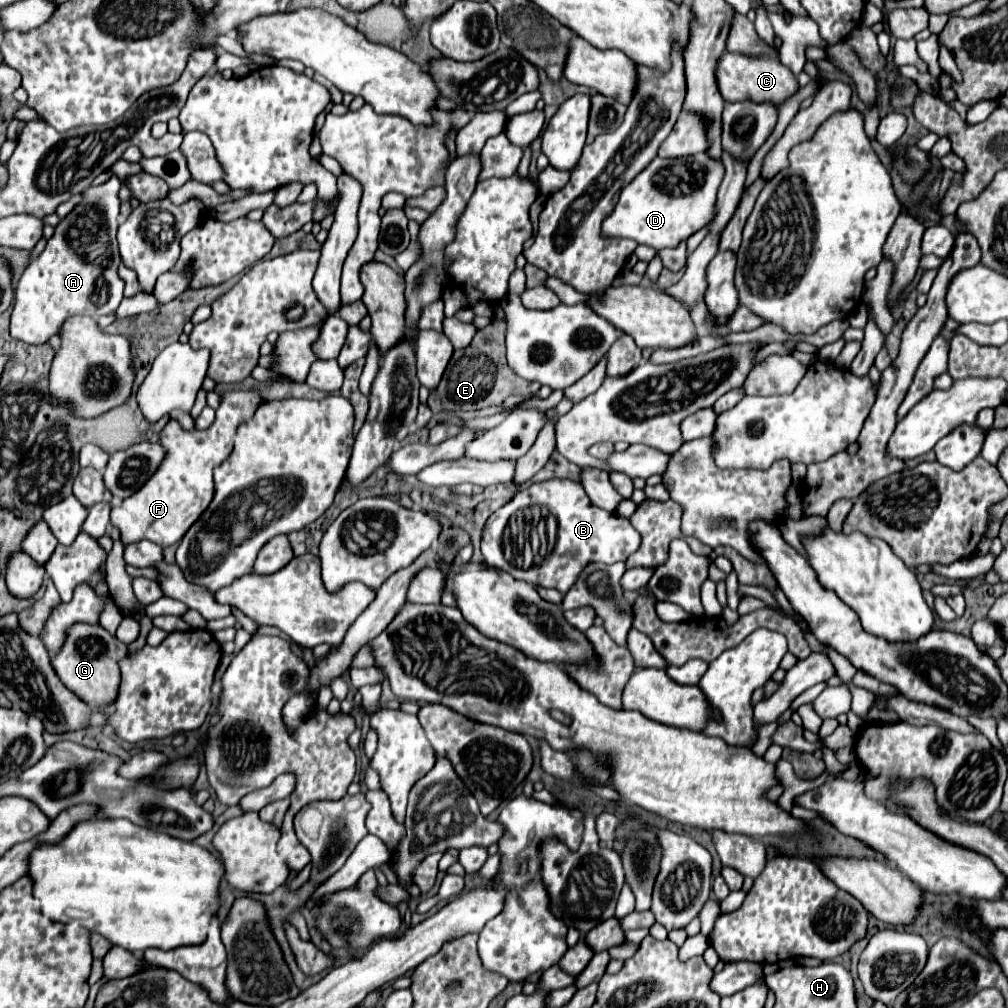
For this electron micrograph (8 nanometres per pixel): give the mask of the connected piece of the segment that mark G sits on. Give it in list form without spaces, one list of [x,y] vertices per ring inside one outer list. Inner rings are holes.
[[[74,625],[68,631],[68,641],[64,643],[64,649],[52,659],[52,667],[56,669],[60,681],[68,689],[72,689],[90,709],[96,711],[108,711],[120,689],[120,661],[128,655],[128,649],[122,641],[118,641],[114,635],[110,635],[100,625]]]

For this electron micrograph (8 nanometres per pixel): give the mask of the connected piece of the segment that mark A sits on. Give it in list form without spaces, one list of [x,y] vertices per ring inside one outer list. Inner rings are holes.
[[[114,175],[102,185],[88,187],[82,193],[82,201],[56,225],[56,231],[48,239],[48,245],[42,251],[42,255],[26,267],[16,287],[16,303],[10,317],[10,333],[14,339],[22,339],[24,343],[30,345],[40,345],[46,343],[52,335],[58,335],[62,323],[72,315],[100,317],[100,315],[110,315],[118,309],[124,291],[124,281],[118,275],[118,267],[122,263],[116,241],[118,213],[120,213],[118,189],[120,181]]]

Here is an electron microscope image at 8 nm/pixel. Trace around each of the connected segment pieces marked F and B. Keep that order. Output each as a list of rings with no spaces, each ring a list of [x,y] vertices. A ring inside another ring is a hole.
[[[234,389],[222,393],[222,403],[216,409],[216,421],[206,431],[184,433],[176,421],[168,421],[160,433],[160,443],[168,453],[164,465],[160,465],[156,475],[152,475],[142,489],[138,489],[132,497],[126,497],[120,505],[112,507],[110,523],[120,531],[120,541],[124,547],[142,539],[168,547],[182,539],[192,521],[196,521],[208,507],[208,501],[212,501],[212,471],[232,451],[238,423],[252,417],[254,405],[260,405],[262,401],[264,399],[256,391]]]
[[[558,477],[532,483],[528,489],[514,495],[514,499],[510,503],[506,503],[504,507],[500,507],[496,513],[490,515],[490,519],[486,521],[486,527],[484,527],[484,535],[482,535],[482,555],[486,559],[486,565],[506,571],[514,579],[522,579],[532,585],[554,587],[560,593],[566,593],[572,587],[572,581],[576,581],[576,573],[580,573],[580,569],[584,569],[584,565],[588,565],[590,561],[600,561],[600,563],[612,565],[616,561],[626,561],[638,549],[640,549],[640,533],[630,525],[628,519],[602,511],[600,507],[592,505],[592,501],[586,495],[580,481],[558,479]],[[530,505],[548,507],[548,511],[558,521],[558,539],[556,539],[554,549],[544,557],[544,561],[540,565],[534,565],[534,569],[518,569],[504,559],[502,535],[508,525],[508,519],[516,511],[526,509]]]

